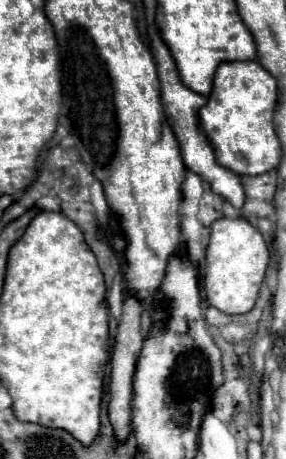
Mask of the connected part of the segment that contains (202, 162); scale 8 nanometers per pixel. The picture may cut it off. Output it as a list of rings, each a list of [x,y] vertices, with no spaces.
[[[157,31],[151,33],[151,47],[153,47],[153,57],[155,57],[155,63],[157,63],[157,71],[159,71],[159,81],[161,81],[161,101],[163,101],[163,109],[165,109],[165,115],[167,115],[167,121],[181,145],[181,155],[183,155],[183,163],[189,171],[197,173],[201,179],[205,179],[209,185],[211,185],[211,191],[221,195],[225,201],[229,201],[233,207],[241,209],[243,203],[245,203],[245,191],[243,191],[243,185],[241,185],[241,177],[225,167],[221,167],[215,159],[215,151],[207,139],[205,133],[199,131],[199,117],[197,117],[197,111],[207,103],[207,97],[199,95],[199,93],[193,93],[189,87],[185,87],[179,79],[179,73],[177,73],[177,67],[175,67],[175,61],[167,49],[167,45],[161,41],[161,37],[157,35]]]

